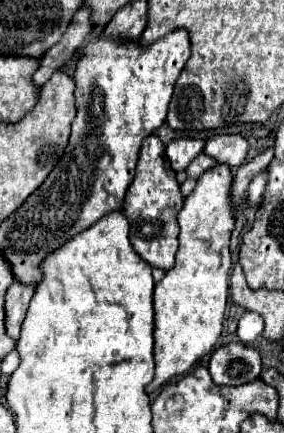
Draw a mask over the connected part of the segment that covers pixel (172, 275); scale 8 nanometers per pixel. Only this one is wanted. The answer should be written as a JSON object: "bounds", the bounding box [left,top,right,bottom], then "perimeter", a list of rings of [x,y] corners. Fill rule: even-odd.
{"bounds":[147,165,235,393],"perimeter":[[[229,165],[209,169],[199,177],[191,195],[185,197],[183,209],[177,215],[177,261],[175,267],[167,271],[159,283],[155,283],[153,289],[155,377],[147,385],[147,393],[153,393],[171,377],[185,375],[189,369],[193,369],[193,365],[207,355],[221,337],[231,275],[229,239],[235,223],[235,211],[229,197],[231,183],[233,173]]]}

